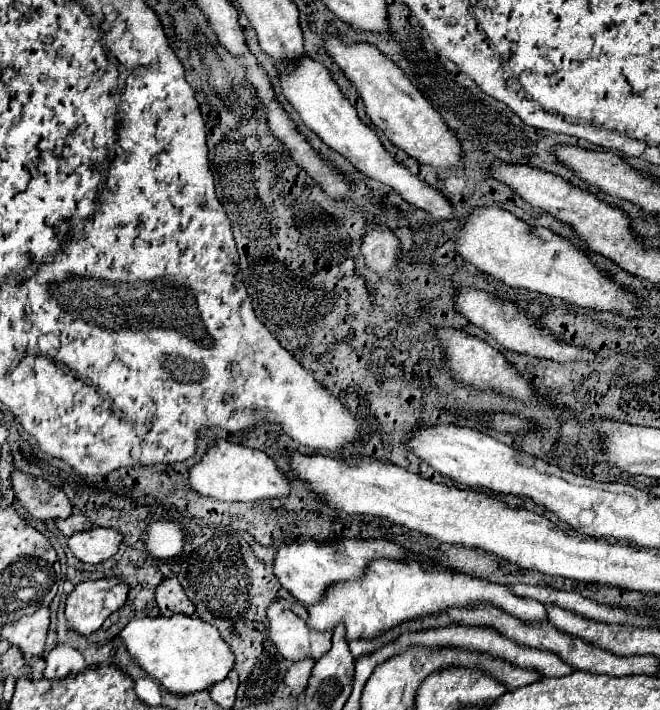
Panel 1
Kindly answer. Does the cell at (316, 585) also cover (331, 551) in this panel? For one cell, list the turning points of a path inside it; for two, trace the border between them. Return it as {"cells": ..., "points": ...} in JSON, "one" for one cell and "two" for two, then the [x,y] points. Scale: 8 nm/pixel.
{"cells":"one","points":[[323,576]]}

